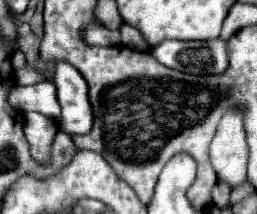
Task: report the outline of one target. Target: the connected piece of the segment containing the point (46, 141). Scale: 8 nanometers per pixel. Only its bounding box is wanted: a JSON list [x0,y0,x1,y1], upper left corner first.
[24,112,58,162]

